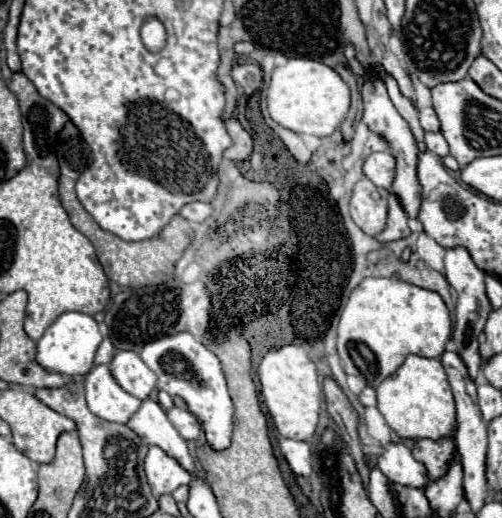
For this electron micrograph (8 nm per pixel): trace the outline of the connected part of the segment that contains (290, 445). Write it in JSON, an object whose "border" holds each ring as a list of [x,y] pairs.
{"border":[[[281,438],[281,452],[287,458],[291,470],[297,476],[309,476],[313,466],[311,466],[311,446],[307,442],[301,440],[289,440],[289,438]]]}

